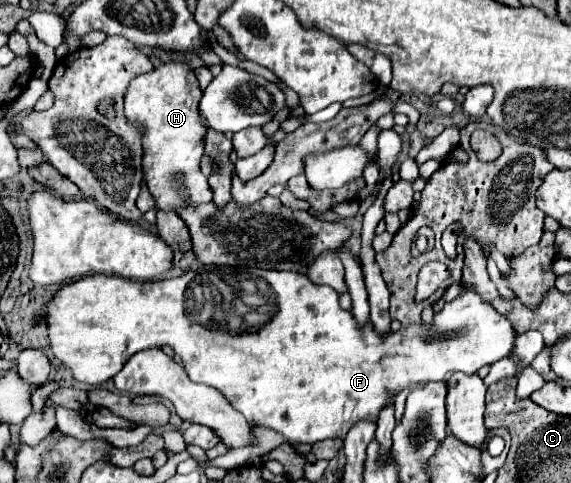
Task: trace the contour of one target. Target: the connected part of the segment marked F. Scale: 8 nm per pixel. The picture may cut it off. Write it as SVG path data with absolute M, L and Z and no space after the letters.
M199 266L199 268L191 268L189 272L185 272L179 278L171 278L171 280L159 280L159 282L131 282L131 280L123 280L119 276L85 276L73 284L63 286L49 302L49 314L47 314L47 324L49 324L49 338L51 338L51 346L53 346L53 356L63 362L71 372L73 378L79 382L85 382L89 386L101 386L103 382L111 380L121 368L123 364L141 350L147 348L159 348L159 346L171 346L175 350L175 354L183 360L183 366L187 370L187 376L193 382L199 384L207 384L217 388L219 392L223 392L223 396L231 402L231 406L235 410L239 410L247 422L251 426L267 426L277 430L279 434L283 434L285 438L289 438L291 442L297 444L315 444L319 440L327 440L327 438L341 438L347 436L347 432L353 428L353 408L355 408L355 424L361 420L369 420L369 422L377 422L379 412L383 410L383 406L387 406L401 390L411 388L411 386L425 386L429 382L443 382L445 376L451 372L465 372L465 374L475 374L479 368L483 366L491 366L497 360L509 358L513 356L513 346L515 346L515 328L513 324L503 318L489 302L483 302L483 298L469 288L467 284L463 284L463 280L459 282L463 292L447 302L443 306L441 312L437 312L433 316L433 324L425 324L421 322L413 322L407 328L401 326L401 330L397 332L389 332L387 336L379 334L377 330L373 330L373 326L363 328L361 324L355 324L355 318L351 316L351 312L343 310L339 306L339 294L331 288L331 286L319 286L313 284L305 274L297 274L297 272L277 272L277 270L241 270L235 266Z

